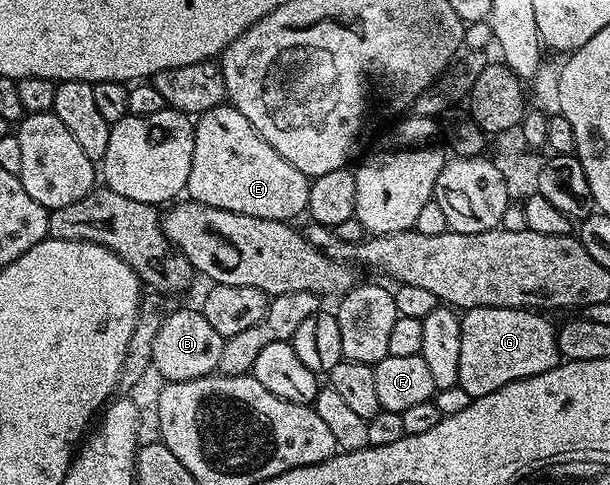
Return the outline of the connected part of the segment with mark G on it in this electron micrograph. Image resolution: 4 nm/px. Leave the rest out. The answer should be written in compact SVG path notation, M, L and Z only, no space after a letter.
M481 306L461 315L458 385L473 400L560 364L558 332L547 315L517 306Z

